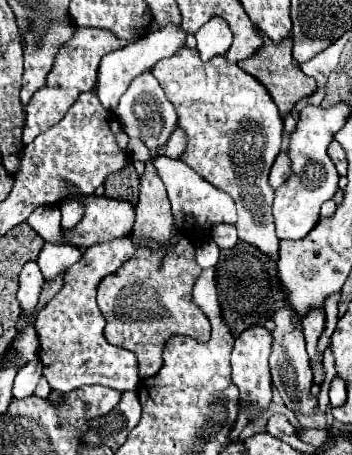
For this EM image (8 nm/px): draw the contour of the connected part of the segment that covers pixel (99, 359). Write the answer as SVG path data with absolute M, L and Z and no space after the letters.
M131 235L89 247L83 253L83 259L67 269L63 289L47 303L47 309L39 313L35 323L35 331L39 335L39 361L43 363L43 377L49 381L51 389L69 393L95 383L119 391L131 391L137 387L139 375L135 355L105 341L105 319L95 301L101 279L115 273L133 255L135 243Z

